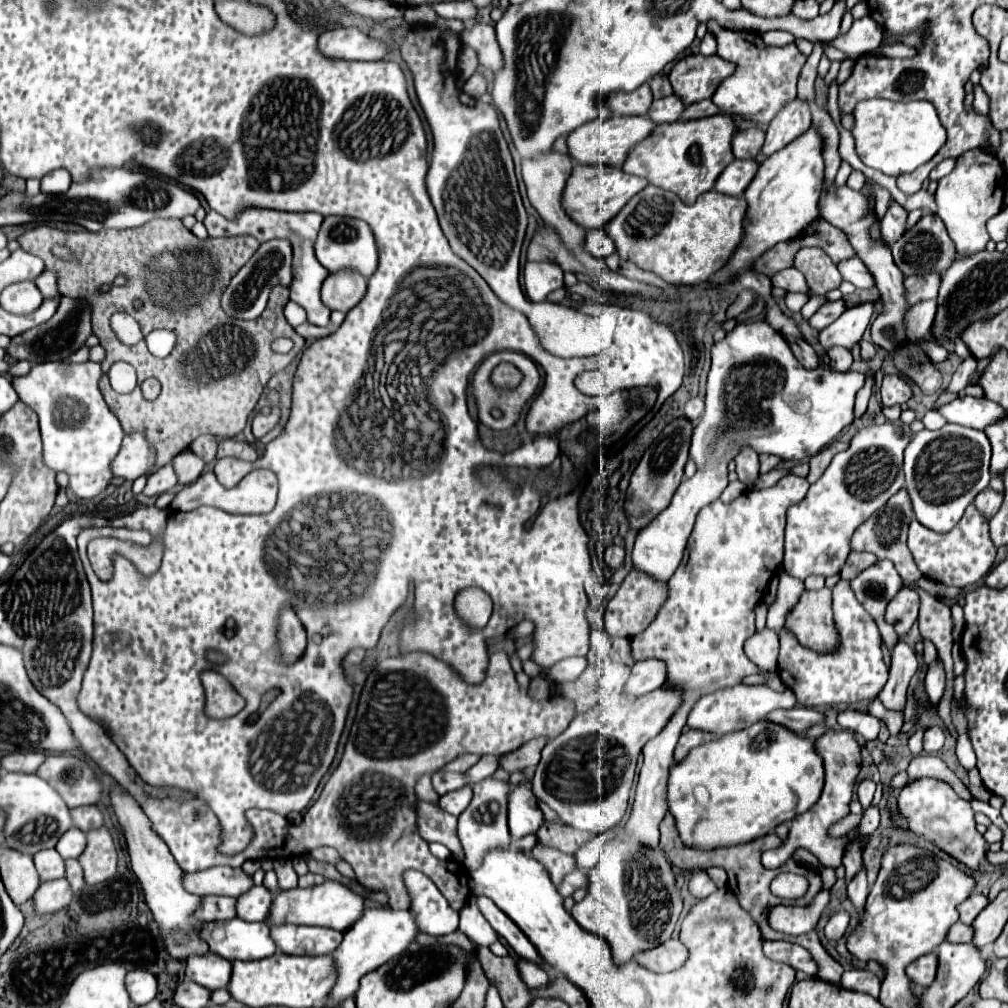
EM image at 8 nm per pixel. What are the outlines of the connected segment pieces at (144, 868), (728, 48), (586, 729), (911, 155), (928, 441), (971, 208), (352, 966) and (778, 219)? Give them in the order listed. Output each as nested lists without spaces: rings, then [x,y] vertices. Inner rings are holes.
[[[114,785],[110,791],[110,803],[112,809],[122,825],[124,837],[126,837],[126,845],[128,845],[128,855],[132,861],[132,871],[138,877],[144,895],[146,895],[146,903],[154,915],[154,921],[158,923],[158,927],[162,927],[162,935],[166,941],[166,949],[174,959],[186,959],[192,953],[198,955],[206,955],[208,953],[208,945],[200,939],[198,931],[194,931],[192,927],[192,911],[198,909],[200,905],[200,897],[188,893],[182,887],[182,869],[178,867],[178,863],[174,861],[168,845],[162,841],[162,837],[152,829],[148,817],[142,813],[140,805],[134,801],[134,797],[126,791],[122,791],[120,785]]]
[[[716,21],[708,23],[708,31],[718,41],[718,57],[736,63],[736,73],[722,81],[712,101],[728,115],[740,115],[748,121],[768,125],[778,109],[796,99],[796,81],[806,63],[806,57],[798,51],[796,43],[784,47],[770,47],[756,31],[732,31]]]
[[[662,685],[660,689],[642,697],[612,695],[600,701],[594,709],[576,715],[570,725],[554,741],[548,741],[542,749],[542,759],[532,779],[532,791],[538,801],[544,801],[550,809],[554,809],[570,827],[578,827],[584,831],[608,831],[610,827],[618,825],[628,809],[630,787],[636,773],[636,759],[646,741],[656,737],[662,731],[662,725],[670,721],[680,701],[682,695],[678,691],[674,693],[666,685]]]
[[[866,99],[860,101],[854,111],[852,137],[856,141],[856,153],[864,165],[878,169],[886,175],[912,173],[916,167],[930,161],[944,145],[946,133],[938,119],[938,113],[928,101],[898,103],[888,99]]]
[[[946,423],[938,431],[920,431],[904,451],[906,489],[916,519],[932,531],[950,531],[964,515],[974,497],[990,483],[990,441],[984,431]]]
[[[988,149],[966,151],[962,157],[958,157],[956,169],[938,181],[936,213],[944,221],[948,235],[956,243],[956,261],[986,249],[990,241],[990,235],[986,231],[986,221],[1002,211],[1004,189],[1006,189],[1004,169],[996,159],[996,155],[992,155]]]
[[[378,907],[378,909],[368,909],[362,913],[362,917],[348,929],[344,931],[344,941],[340,947],[330,953],[334,957],[334,969],[336,969],[336,983],[334,989],[328,995],[326,1007],[340,1007],[340,1003],[346,997],[354,997],[358,991],[358,983],[364,977],[364,973],[370,973],[384,965],[390,957],[400,955],[406,945],[412,943],[416,937],[418,929],[414,923],[414,913],[408,911],[394,911],[390,907]]]
[[[812,127],[802,137],[780,149],[778,153],[764,159],[758,169],[758,177],[752,181],[750,189],[746,189],[744,199],[748,203],[746,209],[746,237],[730,257],[728,265],[724,265],[712,279],[714,295],[720,295],[720,287],[732,283],[742,271],[750,269],[754,261],[772,249],[780,241],[794,239],[808,227],[818,215],[818,199],[824,181],[824,159],[822,159],[822,137]]]

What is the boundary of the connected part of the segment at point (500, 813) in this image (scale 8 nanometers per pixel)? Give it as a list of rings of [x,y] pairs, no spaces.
[[[486,777],[474,785],[474,797],[470,805],[464,809],[464,813],[458,817],[458,837],[466,853],[464,865],[468,869],[478,869],[478,865],[482,865],[482,857],[486,857],[490,849],[506,849],[506,845],[510,845],[506,821],[510,791],[512,791],[510,781],[502,781],[496,777]]]

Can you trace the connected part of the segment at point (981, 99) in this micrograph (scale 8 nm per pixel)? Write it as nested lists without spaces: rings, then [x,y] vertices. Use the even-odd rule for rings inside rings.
[[[980,85],[974,87],[974,109],[982,115],[988,115],[988,95]]]

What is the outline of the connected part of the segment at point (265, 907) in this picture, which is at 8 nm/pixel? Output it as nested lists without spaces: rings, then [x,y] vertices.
[[[264,885],[252,887],[246,893],[242,893],[242,897],[238,897],[236,915],[246,921],[266,921],[272,899],[272,893]]]

